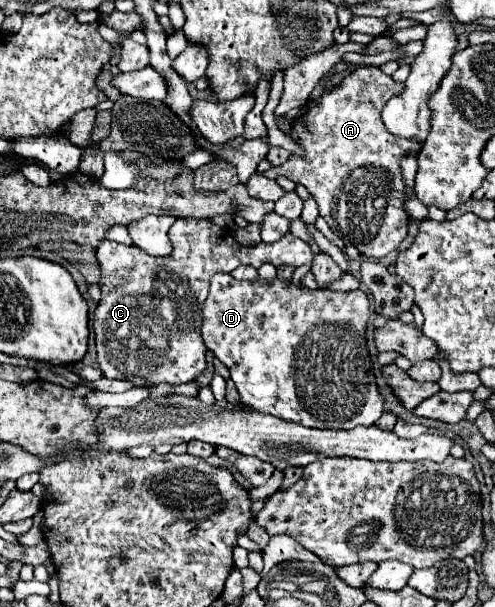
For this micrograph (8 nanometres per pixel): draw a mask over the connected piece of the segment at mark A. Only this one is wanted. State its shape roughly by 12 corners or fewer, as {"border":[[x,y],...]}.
{"border":[[355,69],[295,121],[307,157],[263,172],[315,197],[345,245],[383,259],[405,239],[391,135],[403,93]]}

